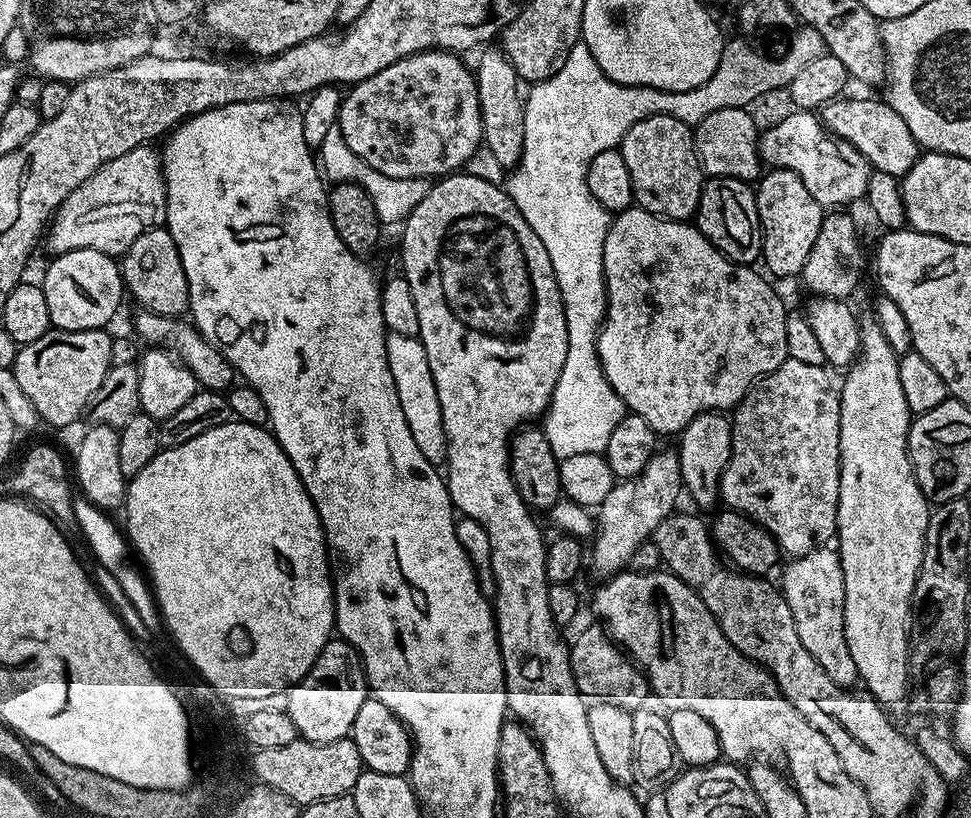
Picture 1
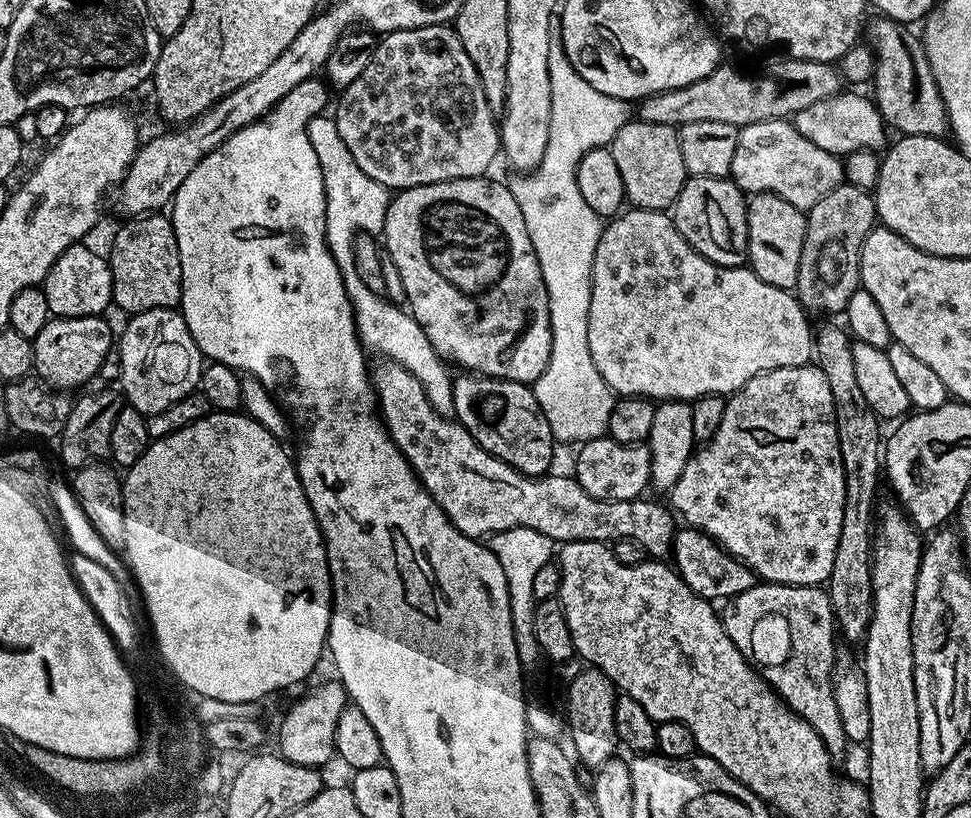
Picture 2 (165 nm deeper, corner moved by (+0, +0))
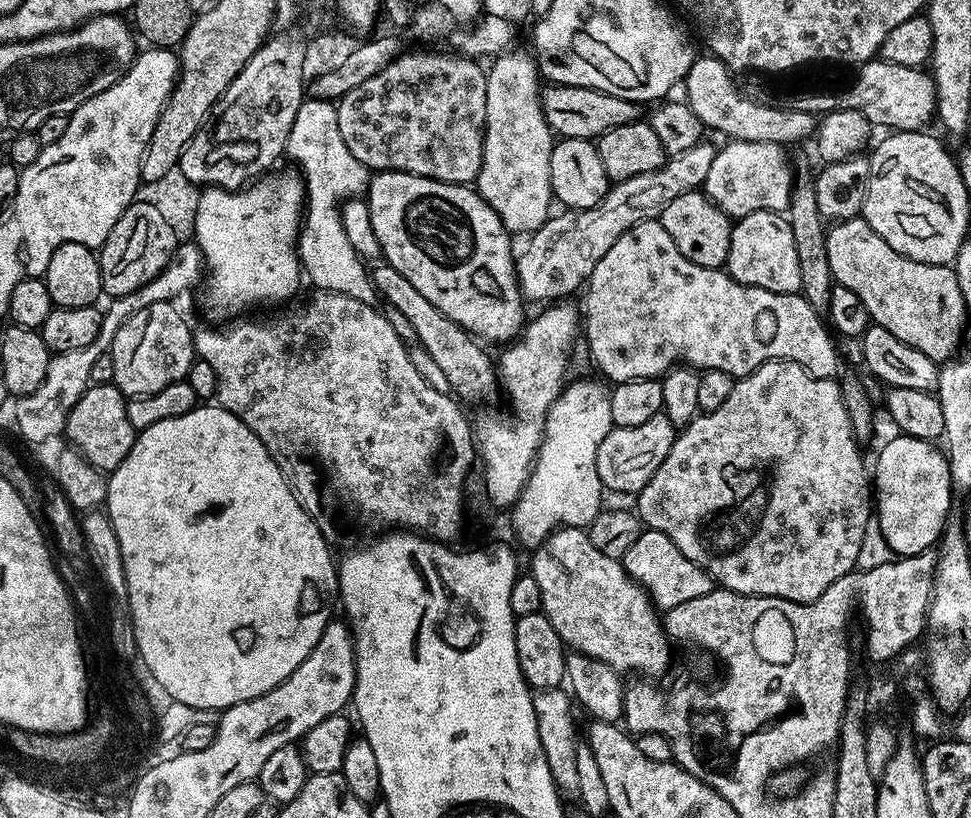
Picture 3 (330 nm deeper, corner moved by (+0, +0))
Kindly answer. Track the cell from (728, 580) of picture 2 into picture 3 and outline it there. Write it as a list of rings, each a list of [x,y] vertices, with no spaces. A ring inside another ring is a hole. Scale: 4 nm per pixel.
[[[645,527],[638,540],[626,551],[622,563],[626,574],[648,593],[653,606],[661,613],[670,611],[681,602],[702,598],[702,594],[710,594],[714,587],[711,574],[702,570],[702,566],[690,562],[690,558],[686,558],[686,554],[682,554],[682,550],[678,550],[678,546],[662,534],[662,530]]]

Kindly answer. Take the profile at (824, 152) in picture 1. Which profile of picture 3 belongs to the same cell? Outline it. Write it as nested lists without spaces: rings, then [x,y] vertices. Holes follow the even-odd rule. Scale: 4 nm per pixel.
[[[733,140],[725,143],[725,145],[725,148],[721,147],[717,151],[714,162],[710,162],[710,174],[706,174],[706,182],[702,189],[704,195],[710,197],[729,218],[739,218],[751,212],[757,212],[758,210],[770,210],[771,212],[783,213],[787,209],[790,198],[792,197],[792,185],[794,183],[794,171],[792,172],[791,166],[788,165],[788,156],[784,153],[787,151],[781,145],[775,144],[774,142],[742,142],[741,140]]]

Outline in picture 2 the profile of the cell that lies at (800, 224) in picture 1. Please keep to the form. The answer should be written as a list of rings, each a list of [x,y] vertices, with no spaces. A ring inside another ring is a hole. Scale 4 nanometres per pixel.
[[[758,192],[747,197],[748,201],[748,258],[747,263],[752,271],[762,278],[762,282],[770,282],[770,286],[778,286],[789,290],[795,289],[798,278],[798,262],[802,258],[802,242],[806,238],[806,216],[801,209],[790,206],[786,198],[778,198],[778,194]]]

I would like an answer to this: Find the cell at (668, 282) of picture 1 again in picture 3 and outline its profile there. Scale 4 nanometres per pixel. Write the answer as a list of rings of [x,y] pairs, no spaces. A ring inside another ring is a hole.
[[[659,219],[647,220],[626,230],[626,234],[622,234],[622,238],[618,238],[618,242],[614,242],[614,246],[610,246],[610,250],[606,250],[602,262],[598,262],[598,266],[594,266],[594,274],[589,278],[583,296],[582,332],[583,335],[588,335],[588,352],[592,355],[593,362],[600,367],[599,375],[616,384],[627,380],[655,380],[663,377],[664,373],[677,367],[681,362],[687,367],[697,370],[726,370],[726,374],[737,378],[750,375],[754,370],[758,370],[758,366],[762,366],[768,360],[792,360],[796,364],[802,365],[811,376],[817,376],[823,380],[835,377],[837,375],[835,372],[840,368],[840,356],[836,353],[835,342],[832,341],[833,333],[829,331],[826,324],[826,329],[824,329],[824,324],[820,321],[823,320],[821,313],[813,310],[810,302],[804,299],[803,295],[755,288],[749,284],[738,282],[729,276],[727,271],[698,266],[698,262],[690,262],[690,258],[686,258],[686,254],[682,254],[682,250],[678,250],[678,246],[674,246],[674,238],[670,238],[670,234],[666,234]]]

